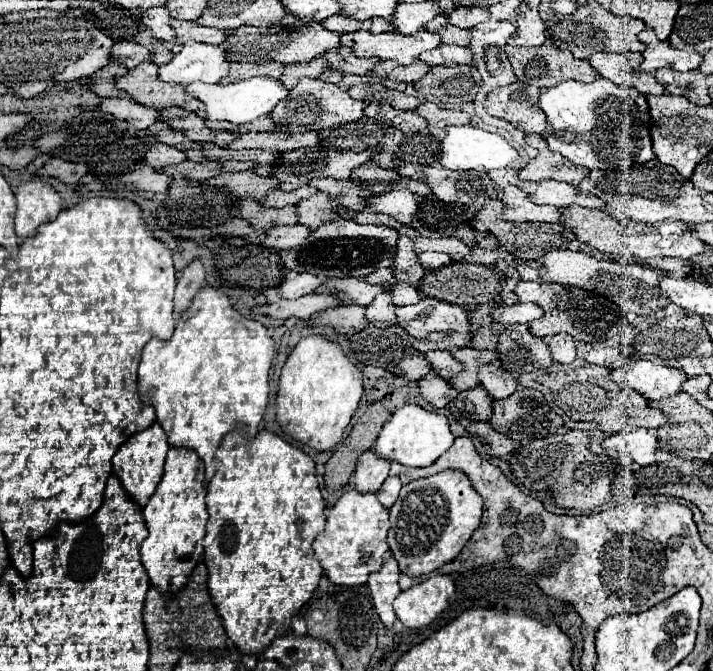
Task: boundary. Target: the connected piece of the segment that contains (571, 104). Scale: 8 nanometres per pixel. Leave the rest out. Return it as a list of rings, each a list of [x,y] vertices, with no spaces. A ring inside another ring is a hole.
[[[606,78],[590,84],[566,80],[546,88],[538,100],[552,130],[546,134],[548,146],[574,164],[594,168],[628,168],[654,158],[650,138],[650,108],[646,96],[634,88],[618,86]]]

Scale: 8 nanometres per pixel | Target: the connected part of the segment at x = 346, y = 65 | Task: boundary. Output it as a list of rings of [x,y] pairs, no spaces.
[[[340,46],[324,54],[328,64],[344,74],[370,74],[378,64],[376,58],[358,58],[352,48]]]

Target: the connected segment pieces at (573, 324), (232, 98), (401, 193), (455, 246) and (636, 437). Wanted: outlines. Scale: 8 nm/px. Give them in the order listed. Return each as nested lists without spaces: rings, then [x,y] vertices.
[[[522,280],[516,286],[516,294],[520,302],[534,302],[544,308],[544,316],[540,320],[530,322],[530,332],[534,336],[544,338],[544,336],[554,336],[558,332],[566,332],[574,340],[594,342],[594,336],[604,334],[604,330],[612,330],[616,324],[622,322],[622,310],[614,302],[600,298],[594,292],[586,292],[582,288],[568,288],[542,280]]]
[[[254,76],[248,80],[232,82],[232,84],[206,84],[206,82],[192,82],[186,86],[186,92],[206,104],[206,118],[210,120],[230,120],[234,124],[252,122],[260,116],[266,116],[274,110],[274,106],[288,96],[288,88],[274,80],[272,76]]]
[[[392,190],[386,194],[378,194],[368,204],[370,204],[370,210],[390,214],[402,224],[410,224],[418,212],[416,194],[412,194],[410,190]]]
[[[418,236],[414,240],[414,246],[416,246],[416,252],[422,254],[426,250],[434,250],[434,252],[446,252],[452,256],[454,262],[460,262],[464,260],[472,250],[470,246],[466,246],[462,240],[458,238],[422,238]]]
[[[636,428],[632,432],[628,432],[626,436],[610,436],[608,440],[604,440],[604,448],[606,444],[614,444],[614,448],[620,454],[628,454],[632,456],[632,460],[640,466],[650,466],[656,462],[656,452],[660,450],[660,440],[656,436],[656,430],[648,430],[648,428]]]

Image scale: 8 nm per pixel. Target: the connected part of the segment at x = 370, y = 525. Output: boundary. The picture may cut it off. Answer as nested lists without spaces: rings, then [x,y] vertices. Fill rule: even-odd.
[[[346,486],[338,502],[328,508],[326,528],[312,544],[316,558],[330,582],[340,586],[366,584],[368,576],[380,570],[382,560],[388,552],[388,528],[388,510],[378,502],[376,494],[358,494],[358,490]]]

